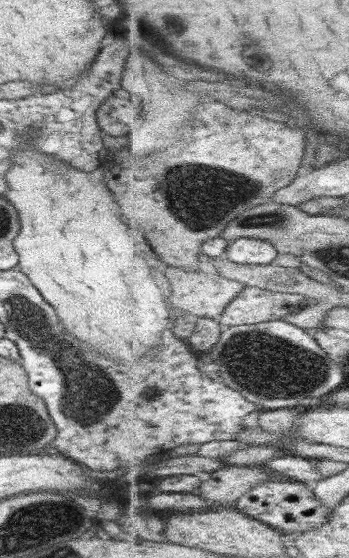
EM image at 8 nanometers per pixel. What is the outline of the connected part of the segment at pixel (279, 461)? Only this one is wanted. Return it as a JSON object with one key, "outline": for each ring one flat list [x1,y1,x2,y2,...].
{"outline":[[286,455,268,461,266,466,280,473,284,479,290,479,294,482,304,482,305,484,314,486,317,482,324,479,318,471,316,464,317,461,315,459]]}

